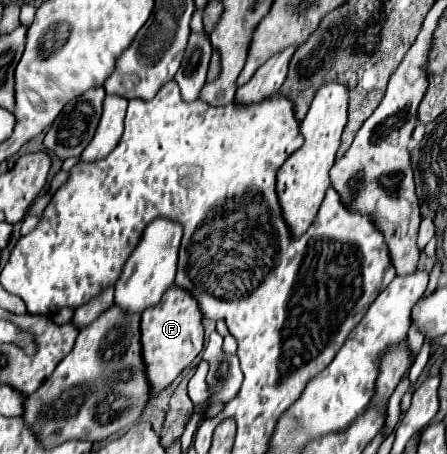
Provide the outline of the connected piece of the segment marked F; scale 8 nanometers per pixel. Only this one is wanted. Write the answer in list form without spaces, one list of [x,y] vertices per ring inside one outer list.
[[[170,287],[166,295],[162,295],[162,303],[158,307],[150,307],[142,313],[142,355],[146,363],[146,375],[152,385],[152,395],[158,395],[164,387],[168,387],[184,367],[188,367],[194,357],[204,347],[204,329],[202,329],[202,311],[198,301],[182,287]]]

